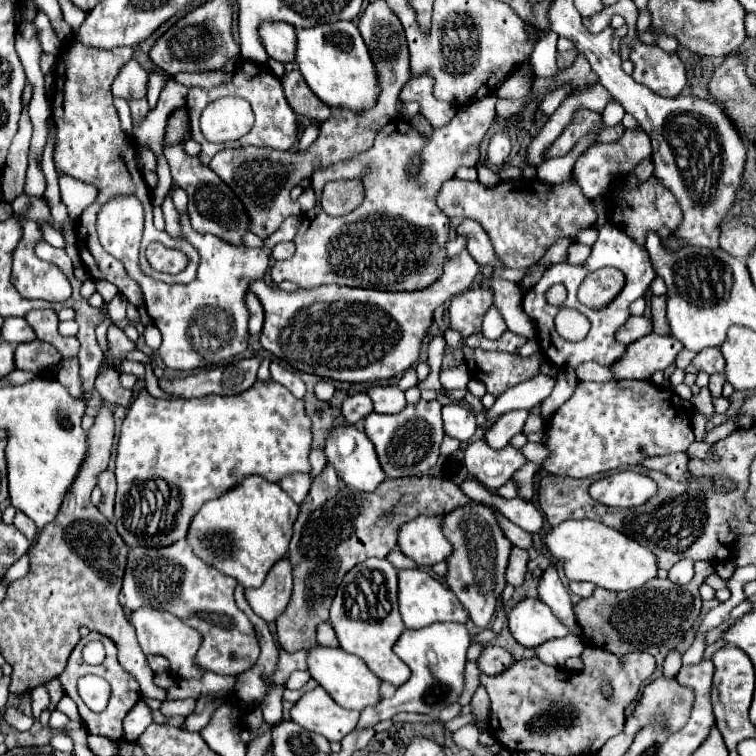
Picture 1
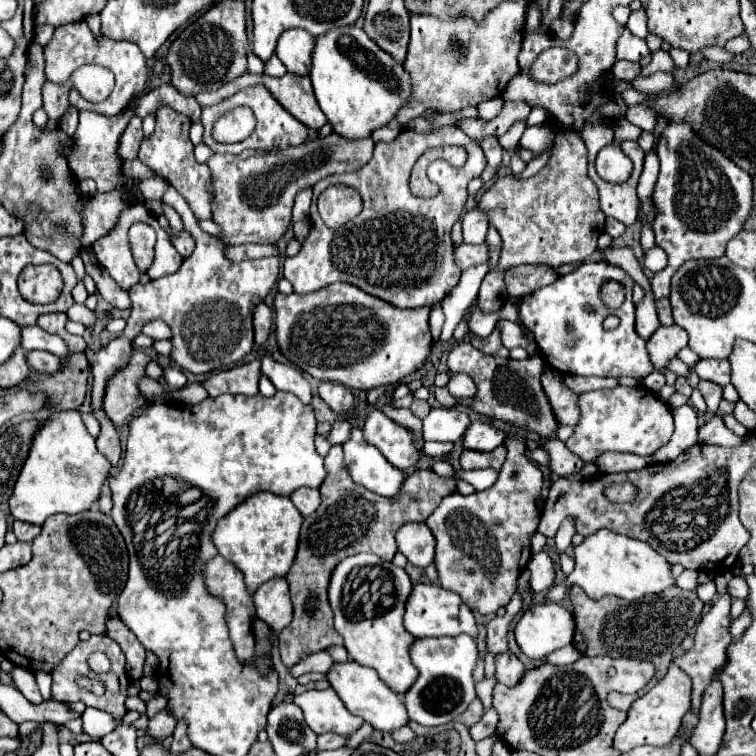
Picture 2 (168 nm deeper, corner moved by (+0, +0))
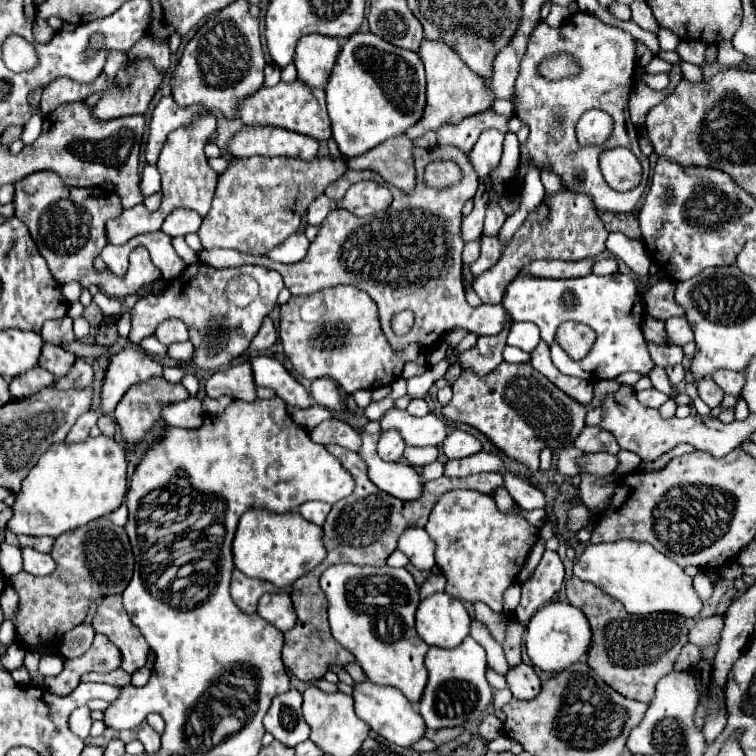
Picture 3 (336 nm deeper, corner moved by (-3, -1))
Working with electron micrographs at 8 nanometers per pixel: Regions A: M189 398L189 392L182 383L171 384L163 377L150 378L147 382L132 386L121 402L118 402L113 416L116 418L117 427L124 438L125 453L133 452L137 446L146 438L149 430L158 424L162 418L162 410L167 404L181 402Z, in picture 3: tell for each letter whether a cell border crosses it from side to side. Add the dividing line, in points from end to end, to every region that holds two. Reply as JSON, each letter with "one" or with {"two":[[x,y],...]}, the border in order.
{"A":"one"}

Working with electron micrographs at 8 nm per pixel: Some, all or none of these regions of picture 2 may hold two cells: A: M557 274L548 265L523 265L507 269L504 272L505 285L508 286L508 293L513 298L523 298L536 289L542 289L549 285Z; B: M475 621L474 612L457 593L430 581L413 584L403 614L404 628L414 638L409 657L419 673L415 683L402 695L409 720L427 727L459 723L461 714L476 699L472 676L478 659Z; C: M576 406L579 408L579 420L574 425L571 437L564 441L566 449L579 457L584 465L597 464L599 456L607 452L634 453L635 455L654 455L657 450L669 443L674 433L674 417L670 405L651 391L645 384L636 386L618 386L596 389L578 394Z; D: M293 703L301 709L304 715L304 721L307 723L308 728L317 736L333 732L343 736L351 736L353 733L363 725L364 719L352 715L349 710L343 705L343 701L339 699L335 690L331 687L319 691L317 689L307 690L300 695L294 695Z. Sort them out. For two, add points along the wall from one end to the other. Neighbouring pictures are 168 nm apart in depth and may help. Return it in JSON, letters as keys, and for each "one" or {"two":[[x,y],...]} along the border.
{"A":"one","B":{"two":[[414,638],[465,633],[474,640]]},"C":"one","D":"one"}

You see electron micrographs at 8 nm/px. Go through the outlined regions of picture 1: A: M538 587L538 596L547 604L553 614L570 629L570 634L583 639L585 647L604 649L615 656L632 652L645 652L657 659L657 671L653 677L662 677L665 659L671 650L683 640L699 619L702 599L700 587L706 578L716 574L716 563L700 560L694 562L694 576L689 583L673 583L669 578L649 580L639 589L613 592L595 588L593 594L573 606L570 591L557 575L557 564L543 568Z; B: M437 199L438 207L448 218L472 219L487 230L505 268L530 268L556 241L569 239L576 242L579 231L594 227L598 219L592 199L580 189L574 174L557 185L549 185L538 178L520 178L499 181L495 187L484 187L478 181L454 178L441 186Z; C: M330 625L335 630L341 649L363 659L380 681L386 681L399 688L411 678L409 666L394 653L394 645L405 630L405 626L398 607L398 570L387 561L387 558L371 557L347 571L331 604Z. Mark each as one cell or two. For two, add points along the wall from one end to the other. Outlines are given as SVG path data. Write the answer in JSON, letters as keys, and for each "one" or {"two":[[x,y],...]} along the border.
{"A":{"two":[[573,606],[572,611],[582,638]]},"B":"one","C":"one"}

